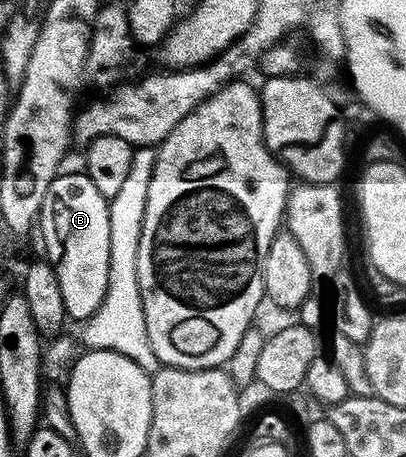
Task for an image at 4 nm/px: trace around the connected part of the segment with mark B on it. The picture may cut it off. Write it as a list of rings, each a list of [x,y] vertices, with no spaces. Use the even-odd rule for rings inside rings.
[[[61,172],[46,188],[38,231],[44,237],[47,261],[53,263],[64,297],[64,313],[83,324],[98,312],[110,280],[110,212],[109,199],[94,188],[87,173]]]

